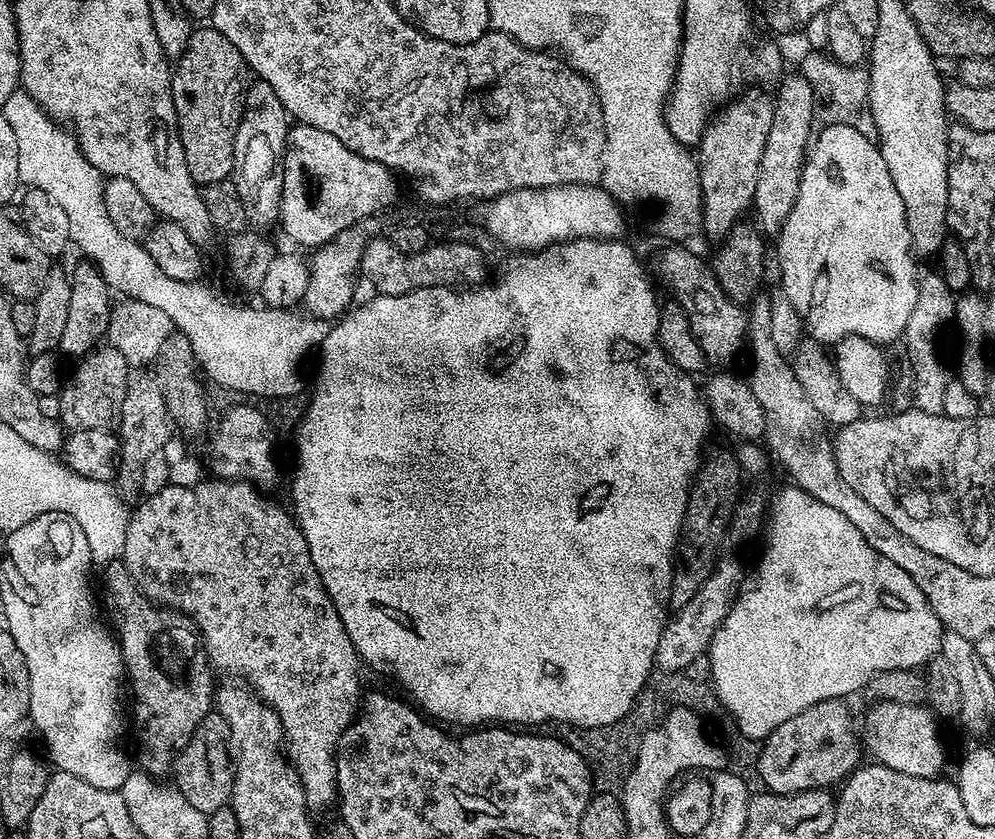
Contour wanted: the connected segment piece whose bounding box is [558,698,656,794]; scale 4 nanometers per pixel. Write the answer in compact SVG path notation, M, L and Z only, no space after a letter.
M637 699L632 709L624 715L624 719L613 724L593 728L578 728L571 724L559 725L559 739L569 744L588 763L591 782L596 792L623 793L626 782L636 765L640 743L644 740L646 729L653 723L652 715L656 712L655 706L644 699Z

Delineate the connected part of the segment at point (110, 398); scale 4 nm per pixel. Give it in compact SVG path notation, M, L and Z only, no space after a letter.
M100 346L88 353L79 361L80 364L72 372L72 377L67 377L66 383L61 387L58 395L61 400L61 414L59 421L68 430L94 430L95 428L108 428L119 417L122 398L126 394L126 382L130 375L129 364L119 353L118 349L111 346Z

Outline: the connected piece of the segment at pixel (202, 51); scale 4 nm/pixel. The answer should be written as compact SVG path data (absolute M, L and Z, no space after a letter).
M205 26L198 27L191 33L184 52L178 57L174 64L174 71L171 73L172 101L174 102L174 132L178 137L178 148L184 151L184 164L187 175L197 186L208 183L227 180L233 175L232 167L234 158L234 138L236 127L240 124L240 109L242 97L246 87L246 65L238 46L230 42L217 28Z

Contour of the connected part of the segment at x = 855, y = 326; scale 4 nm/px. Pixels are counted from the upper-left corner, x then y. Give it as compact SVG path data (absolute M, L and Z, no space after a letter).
M830 124L819 129L806 156L804 174L800 179L800 189L798 198L794 202L794 210L790 210L790 214L784 225L780 227L775 240L776 252L780 255L780 280L784 283L781 284L782 290L786 294L786 298L790 298L790 306L794 306L794 310L800 315L807 335L811 339L819 341L821 345L832 346L845 340L848 336L861 336L881 346L888 346L899 341L905 335L911 310L914 309L918 285L915 264L917 261L913 256L912 239L906 224L906 210L902 206L902 198L898 198L898 190L894 190L894 178L890 178L890 170L886 170L886 162L882 158L879 147L862 134L858 134L858 130L841 124Z

